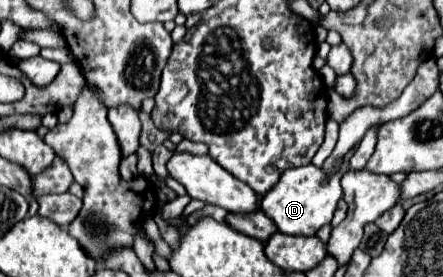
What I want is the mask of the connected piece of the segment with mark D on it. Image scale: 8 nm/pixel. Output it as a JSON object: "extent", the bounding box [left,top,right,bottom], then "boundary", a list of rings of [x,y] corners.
{"extent":[261,150,355,235],"boundary":[[[350,150],[343,158],[341,169],[335,175],[323,173],[323,169],[315,165],[305,165],[299,169],[287,169],[283,171],[283,177],[261,199],[261,209],[267,217],[271,217],[281,233],[287,235],[315,235],[323,225],[329,225],[333,219],[333,211],[337,207],[337,201],[343,197],[341,189],[341,177],[348,171],[349,160],[355,150]]]}

